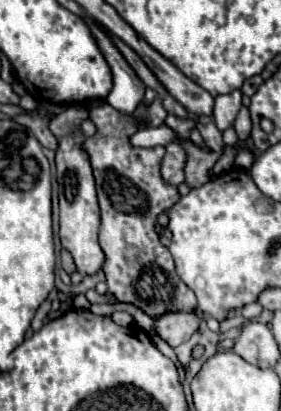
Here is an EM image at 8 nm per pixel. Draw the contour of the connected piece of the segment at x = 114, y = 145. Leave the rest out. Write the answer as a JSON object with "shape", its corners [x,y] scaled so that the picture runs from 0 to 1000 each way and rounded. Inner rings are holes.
{"shape":[[[370,251],[363,299],[349,299],[342,328],[292,348],[292,363],[320,382],[342,436],[363,518],[356,601],[377,616],[377,640],[363,655],[377,664],[384,708],[413,723],[413,732],[477,737],[534,771],[562,776],[562,766],[584,766],[591,757],[683,757],[698,747],[698,723],[633,674],[605,611],[569,596],[569,577],[548,562],[562,523],[598,513],[641,484],[633,460],[591,450],[569,431],[584,358],[470,358],[456,333],[484,319],[491,309],[470,285],[434,280]]]}

